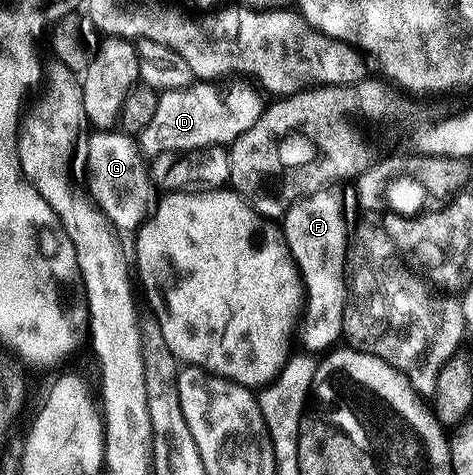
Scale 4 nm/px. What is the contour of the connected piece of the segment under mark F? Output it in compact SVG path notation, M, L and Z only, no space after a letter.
M325 188L309 198L301 198L282 219L284 244L302 283L304 327L300 330L300 342L308 352L324 352L335 347L341 341L344 328L344 252L348 248L350 226L344 223L344 210L334 191Z

